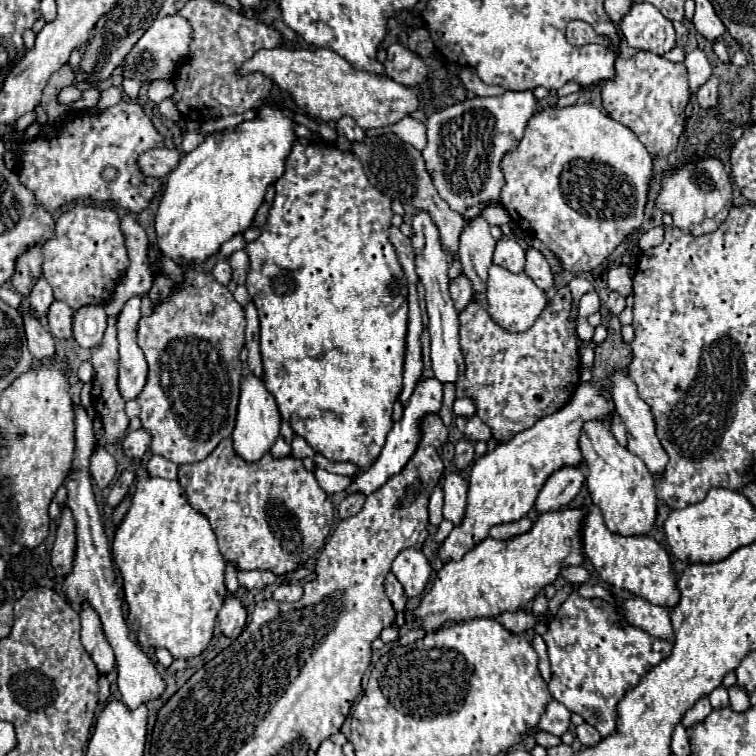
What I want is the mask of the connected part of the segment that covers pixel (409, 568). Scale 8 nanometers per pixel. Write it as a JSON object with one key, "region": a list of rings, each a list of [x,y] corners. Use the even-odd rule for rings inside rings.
{"region":[[[404,549],[392,563],[392,573],[396,573],[398,581],[404,585],[408,597],[418,597],[428,585],[432,567],[422,551]]]}

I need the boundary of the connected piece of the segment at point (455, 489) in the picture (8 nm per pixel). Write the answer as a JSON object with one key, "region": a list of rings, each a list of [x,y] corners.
{"region":[[[450,473],[442,481],[444,489],[444,519],[452,521],[454,525],[460,525],[466,511],[466,493],[468,483],[460,473]]]}

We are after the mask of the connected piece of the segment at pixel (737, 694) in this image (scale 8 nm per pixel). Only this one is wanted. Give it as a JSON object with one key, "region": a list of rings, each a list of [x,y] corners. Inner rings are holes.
{"region":[[[734,683],[734,685],[728,689],[728,693],[730,693],[730,705],[732,705],[732,709],[736,709],[738,713],[744,711],[744,709],[748,709],[750,697],[748,697],[746,689],[742,689],[738,683]]]}

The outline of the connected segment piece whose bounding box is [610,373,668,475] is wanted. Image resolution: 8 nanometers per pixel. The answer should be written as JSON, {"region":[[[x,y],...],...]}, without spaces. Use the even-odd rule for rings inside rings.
{"region":[[[614,373],[610,391],[612,391],[614,403],[616,403],[616,413],[622,417],[622,421],[626,425],[626,431],[628,431],[628,451],[638,455],[646,463],[650,473],[662,475],[664,469],[666,469],[666,463],[668,463],[668,453],[664,451],[664,447],[660,445],[660,441],[656,437],[654,417],[650,413],[650,407],[640,399],[640,395],[636,391],[636,383],[628,375],[624,375],[624,373]]]}

